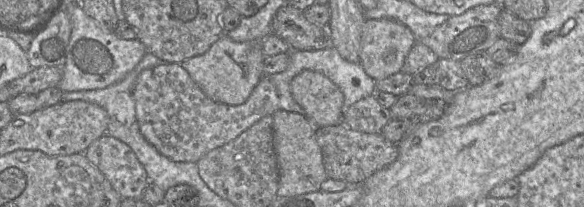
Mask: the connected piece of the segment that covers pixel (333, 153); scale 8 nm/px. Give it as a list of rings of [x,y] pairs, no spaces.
[[[342,122],[337,125],[317,128],[315,131],[317,143],[322,152],[323,164],[327,179],[345,181],[348,185],[362,185],[375,172],[389,166],[398,157],[398,146],[387,140],[382,133],[364,133],[348,128]]]

